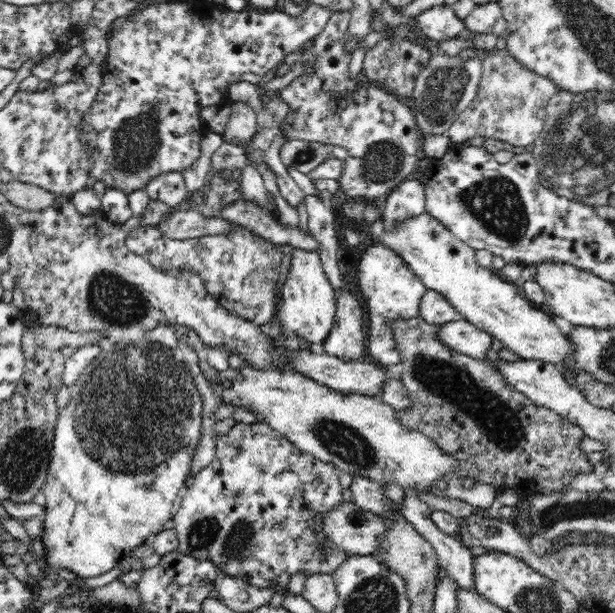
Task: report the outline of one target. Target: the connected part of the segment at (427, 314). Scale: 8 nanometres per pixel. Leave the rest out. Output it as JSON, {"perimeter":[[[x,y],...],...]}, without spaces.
{"perimeter":[[[427,289],[420,303],[420,318],[427,324],[442,325],[461,320],[459,312],[441,293]]]}

